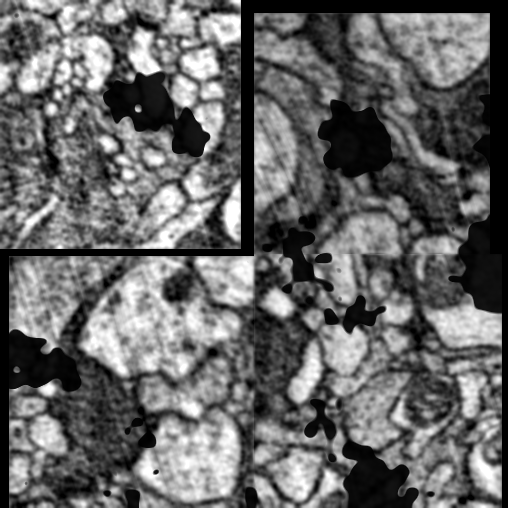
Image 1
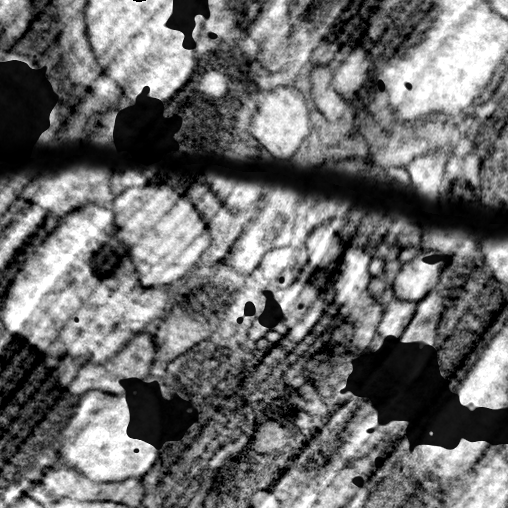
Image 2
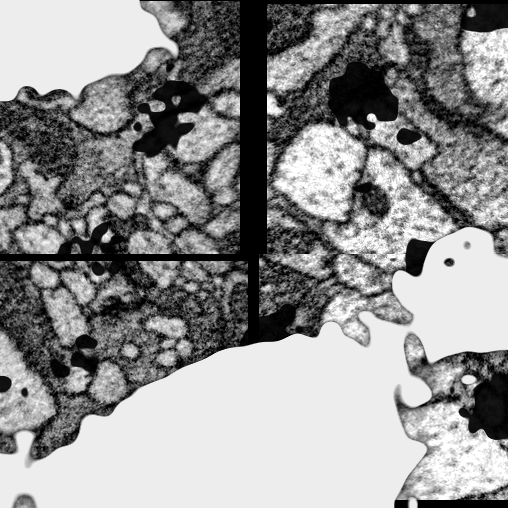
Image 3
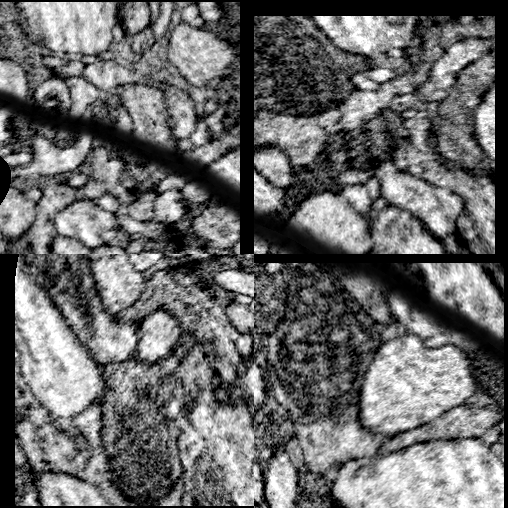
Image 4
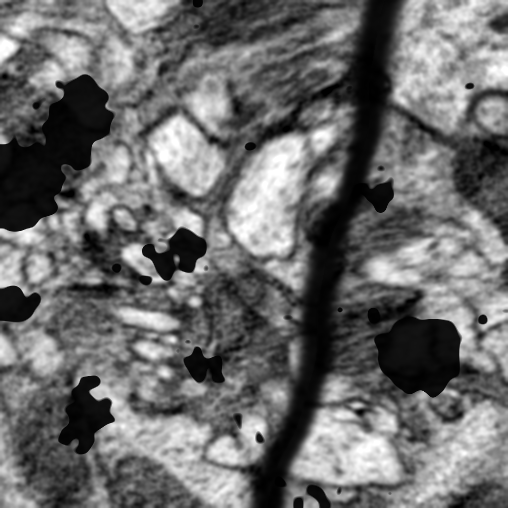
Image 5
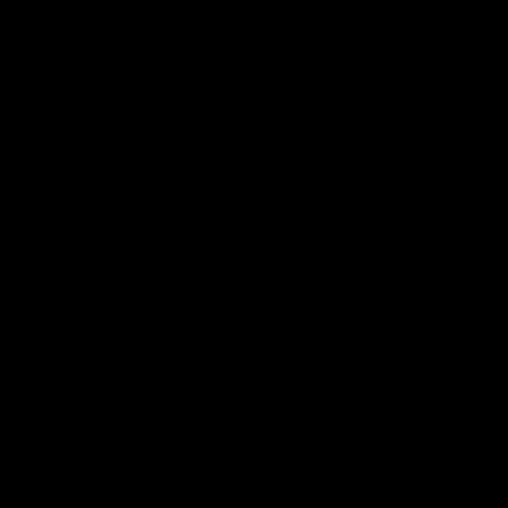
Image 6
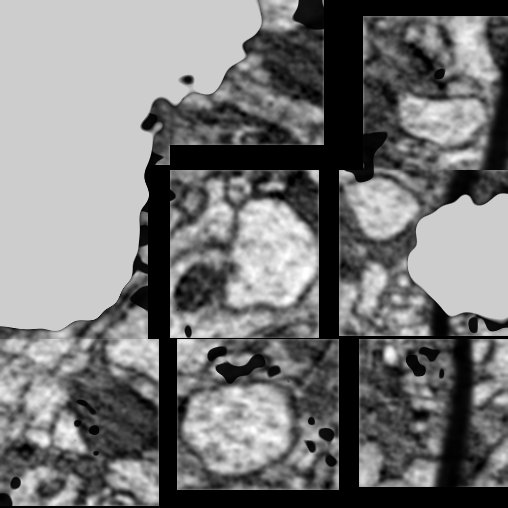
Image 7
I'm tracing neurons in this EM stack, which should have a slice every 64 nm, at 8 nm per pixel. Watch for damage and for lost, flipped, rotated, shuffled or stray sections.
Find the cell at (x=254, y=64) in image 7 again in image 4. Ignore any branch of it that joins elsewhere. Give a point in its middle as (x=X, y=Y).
(x=380, y=75)

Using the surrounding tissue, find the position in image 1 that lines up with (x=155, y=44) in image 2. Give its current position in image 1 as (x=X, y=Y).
(x=454, y=30)

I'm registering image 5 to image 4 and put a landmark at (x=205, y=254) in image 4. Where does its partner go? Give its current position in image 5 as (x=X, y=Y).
(x=98, y=281)

